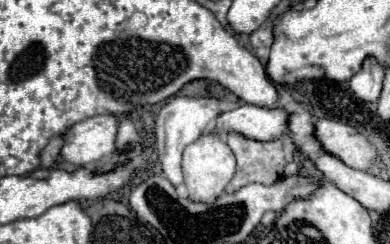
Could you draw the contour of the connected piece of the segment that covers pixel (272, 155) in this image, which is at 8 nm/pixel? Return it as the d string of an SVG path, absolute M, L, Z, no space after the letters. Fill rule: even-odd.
M230 132L226 142L228 142L228 146L232 148L232 152L234 152L234 156L236 156L236 162L238 162L236 174L234 174L234 178L230 180L230 184L226 186L226 192L236 192L236 190L240 190L242 186L252 184L252 182L260 182L260 184L264 184L264 186L270 186L270 184L274 184L276 180L280 180L280 176L282 176L282 172L284 172L284 166L294 160L294 144L292 144L292 140L290 140L288 134L280 136L278 140L260 142L260 140L248 140L248 138L244 138L244 136L236 136L236 132Z

